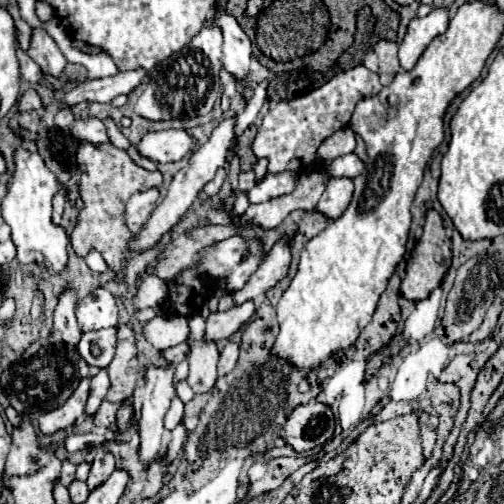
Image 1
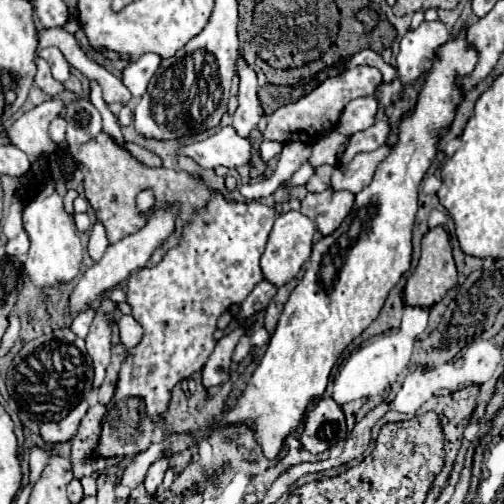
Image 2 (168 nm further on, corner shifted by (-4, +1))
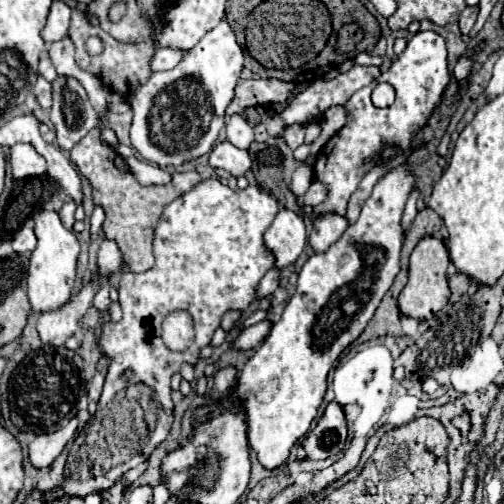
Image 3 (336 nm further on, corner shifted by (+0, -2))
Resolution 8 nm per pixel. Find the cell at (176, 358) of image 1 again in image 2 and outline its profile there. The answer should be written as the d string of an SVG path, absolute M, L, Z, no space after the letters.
M213 193L207 207L195 215L189 227L183 229L183 239L179 247L167 251L163 261L153 269L139 269L129 279L127 303L133 307L133 317L143 325L145 333L141 343L129 351L127 359L121 365L117 389L107 405L107 415L103 419L99 455L133 457L151 445L151 435L167 409L169 391L181 379L187 379L189 375L201 371L203 363L211 355L215 347L213 331L217 329L219 315L227 311L233 303L243 301L253 291L253 287L263 281L259 259L263 255L263 247L267 245L267 235L271 233L275 217L275 209L259 201L251 201L249 205L233 203L219 193Z

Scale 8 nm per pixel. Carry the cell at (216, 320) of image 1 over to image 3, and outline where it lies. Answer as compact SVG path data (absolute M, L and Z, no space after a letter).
M271 268L263 276L263 280L261 280L259 290L257 290L257 296L269 296L269 294L273 294L279 288L279 282L281 282L281 270L279 268Z

